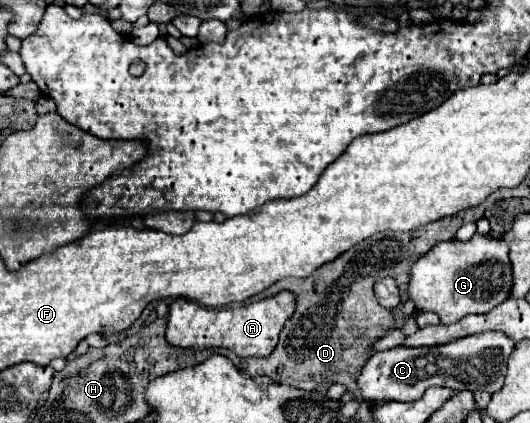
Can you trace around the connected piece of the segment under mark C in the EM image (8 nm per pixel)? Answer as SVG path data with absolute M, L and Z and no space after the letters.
M498 331L478 333L432 347L394 347L378 351L366 361L362 373L358 375L358 385L362 397L374 405L388 401L416 401L432 385L456 391L488 391L492 395L504 385L506 361L512 351L514 341Z

